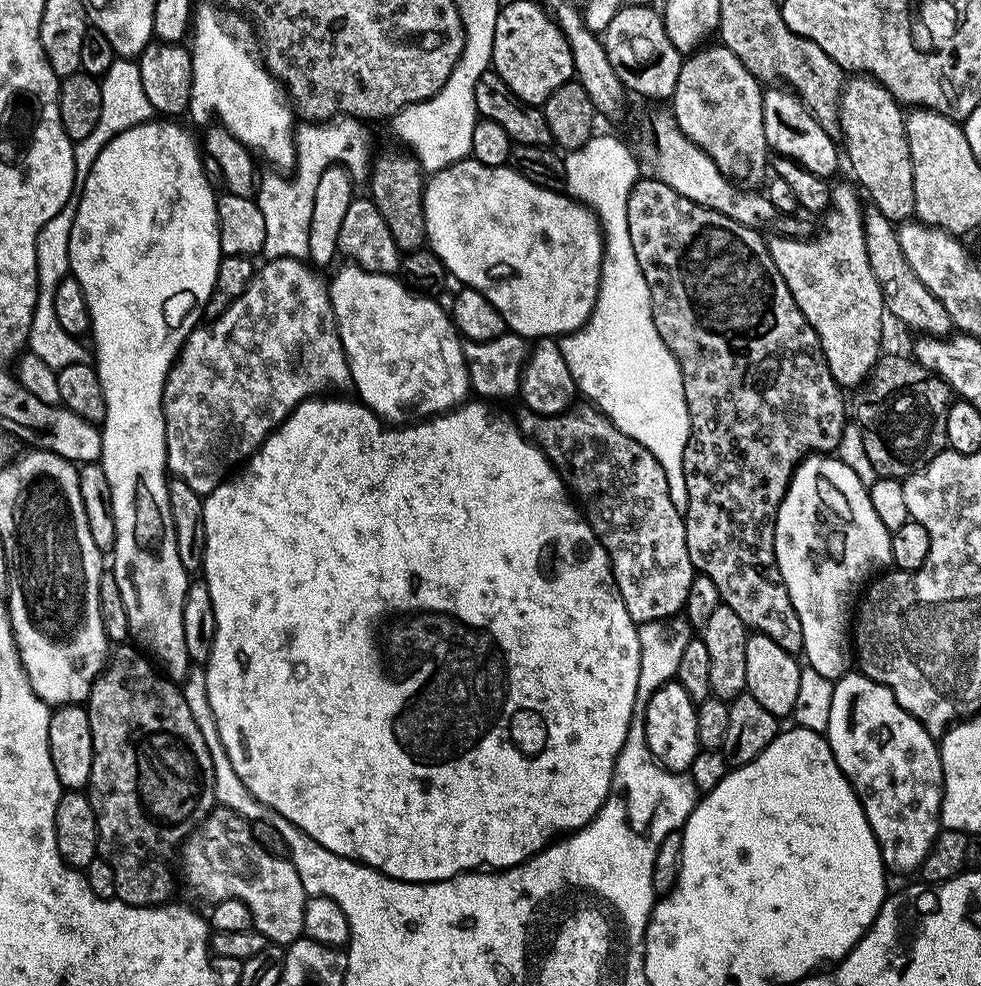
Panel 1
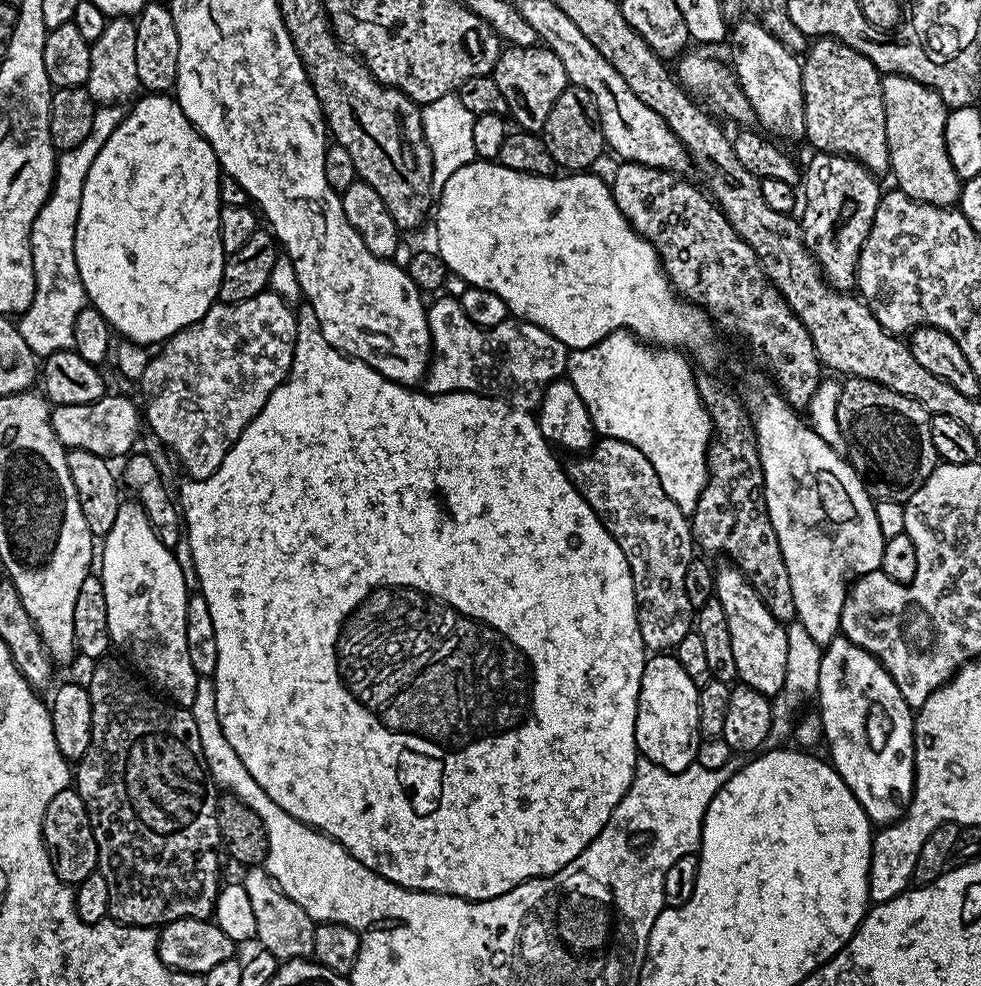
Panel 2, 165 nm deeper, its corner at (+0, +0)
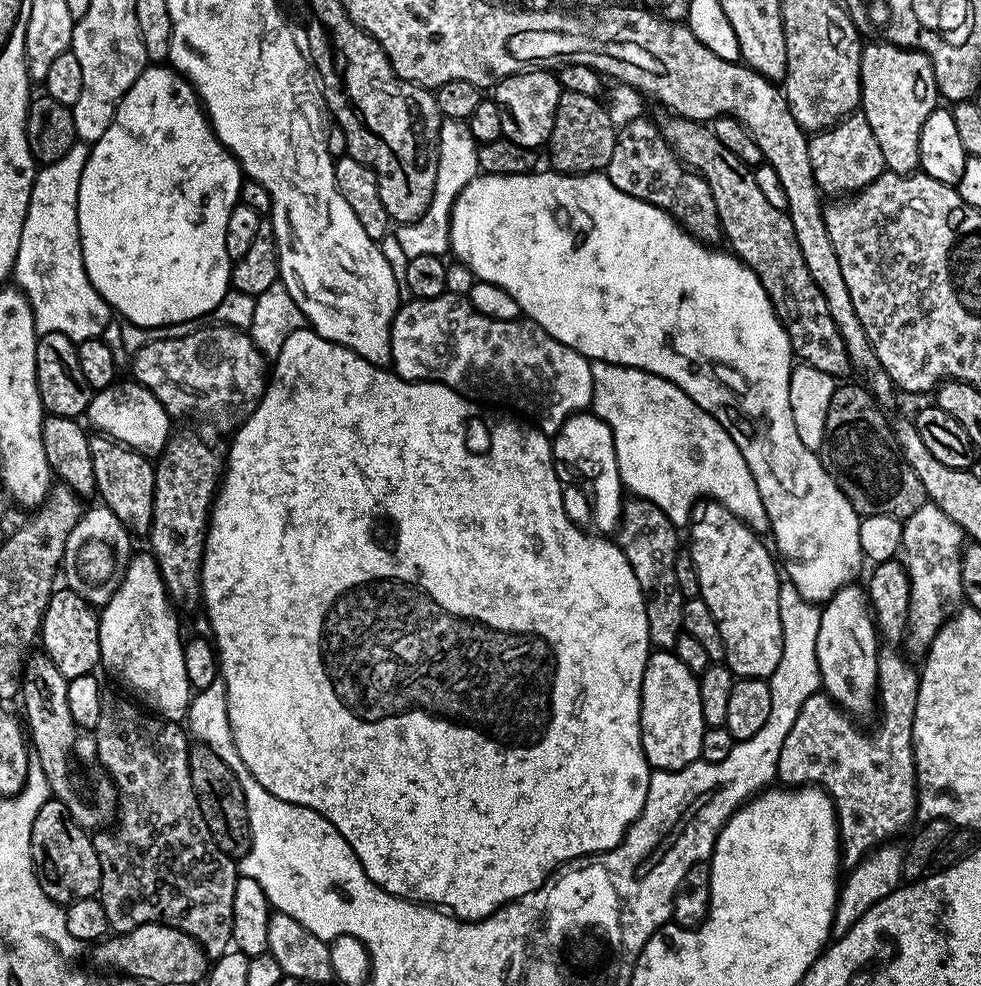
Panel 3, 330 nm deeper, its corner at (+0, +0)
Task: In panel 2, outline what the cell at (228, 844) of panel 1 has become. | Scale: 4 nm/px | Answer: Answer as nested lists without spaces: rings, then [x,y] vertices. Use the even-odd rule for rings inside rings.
[[[252,866],[242,877],[245,890],[250,894],[254,906],[254,918],[258,918],[258,944],[263,951],[274,954],[277,961],[302,960],[312,956],[314,950],[314,930],[316,924],[308,914],[308,909],[298,906],[283,892],[260,866]]]

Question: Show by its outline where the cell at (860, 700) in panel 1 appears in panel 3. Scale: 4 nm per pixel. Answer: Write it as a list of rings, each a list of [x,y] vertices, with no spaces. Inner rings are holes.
[[[863,587],[838,590],[820,608],[818,666],[823,691],[853,718],[873,715],[878,704],[878,629]]]

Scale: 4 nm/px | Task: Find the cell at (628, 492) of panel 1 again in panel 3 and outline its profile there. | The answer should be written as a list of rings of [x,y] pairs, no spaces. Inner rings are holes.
[[[632,498],[625,503],[624,512],[620,516],[618,543],[640,583],[648,619],[648,642],[656,650],[675,649],[676,640],[684,627],[684,601],[686,598],[678,590],[678,582],[674,578],[674,562],[682,548],[680,536],[676,532],[679,532],[677,525],[672,524],[670,518],[666,518],[666,514],[662,514],[662,510],[658,510],[658,506],[654,506],[649,500]]]

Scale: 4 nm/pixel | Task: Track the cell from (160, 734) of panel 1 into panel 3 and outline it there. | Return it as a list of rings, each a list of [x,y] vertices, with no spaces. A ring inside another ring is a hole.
[[[112,694],[105,695],[102,702],[102,718],[98,718],[98,726],[94,730],[96,756],[116,786],[118,816],[120,812],[120,825],[113,832],[100,830],[92,836],[92,845],[96,848],[96,853],[100,859],[100,891],[98,898],[106,910],[108,926],[113,933],[129,932],[140,924],[169,924],[171,928],[177,928],[186,934],[190,934],[190,938],[194,938],[200,943],[200,947],[208,955],[209,961],[214,962],[219,956],[223,956],[225,952],[229,951],[232,944],[232,911],[234,910],[234,886],[238,875],[238,864],[237,861],[233,860],[231,856],[227,856],[217,846],[206,826],[206,822],[202,818],[202,810],[198,806],[198,798],[194,794],[194,786],[190,778],[190,766],[188,765],[189,733],[179,723],[163,719],[151,711],[141,708],[136,704],[131,704],[128,700],[119,700],[118,697],[112,696]]]

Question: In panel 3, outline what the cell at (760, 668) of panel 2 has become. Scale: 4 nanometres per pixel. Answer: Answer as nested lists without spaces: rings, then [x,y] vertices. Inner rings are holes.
[[[701,503],[694,516],[690,524],[690,551],[698,570],[699,599],[710,606],[710,614],[718,622],[724,647],[723,663],[737,678],[771,678],[774,670],[778,670],[778,662],[782,662],[782,618],[778,614],[782,576],[777,561],[770,548],[768,553],[767,546],[760,541],[763,539],[726,505]]]

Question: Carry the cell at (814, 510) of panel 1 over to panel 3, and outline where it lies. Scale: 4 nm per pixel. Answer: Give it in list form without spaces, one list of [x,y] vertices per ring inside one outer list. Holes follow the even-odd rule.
[[[537,170],[529,172],[527,176],[489,176],[481,174],[476,176],[467,184],[466,187],[458,194],[458,198],[452,207],[452,218],[450,220],[450,242],[452,243],[450,252],[459,263],[465,264],[469,270],[476,275],[477,280],[485,280],[494,286],[502,286],[502,290],[506,290],[506,294],[510,294],[510,298],[514,298],[514,302],[518,302],[521,313],[527,319],[533,320],[538,326],[542,326],[542,330],[546,330],[546,334],[550,334],[558,342],[562,342],[566,346],[570,346],[578,354],[582,354],[589,362],[593,360],[601,360],[602,362],[610,362],[611,364],[621,364],[627,368],[641,368],[650,374],[658,374],[658,378],[666,378],[670,382],[674,382],[678,387],[687,394],[698,406],[702,406],[702,410],[706,410],[706,414],[710,414],[717,422],[724,427],[730,434],[730,438],[734,438],[734,446],[738,446],[738,450],[742,450],[742,458],[746,458],[746,466],[750,466],[750,474],[754,474],[754,482],[758,486],[758,494],[762,494],[762,506],[766,506],[766,514],[768,515],[768,527],[770,536],[776,539],[775,551],[780,551],[779,559],[782,561],[782,572],[786,577],[787,583],[793,584],[798,590],[798,594],[802,594],[802,598],[809,600],[811,604],[817,606],[823,605],[828,601],[834,593],[843,588],[849,587],[853,583],[852,580],[856,576],[856,571],[860,568],[860,563],[865,563],[866,557],[862,550],[862,542],[860,541],[860,521],[862,519],[860,513],[854,510],[852,503],[846,498],[846,494],[842,494],[842,490],[836,485],[836,480],[828,471],[825,461],[821,459],[817,453],[812,452],[804,445],[802,438],[798,438],[798,426],[794,426],[794,414],[790,410],[790,378],[792,377],[792,369],[794,367],[794,357],[792,355],[792,347],[790,346],[790,338],[786,334],[786,330],[782,326],[782,322],[776,317],[776,312],[772,308],[770,298],[766,294],[766,290],[762,286],[762,282],[758,282],[758,274],[754,274],[754,270],[750,270],[741,262],[731,251],[723,250],[716,246],[709,246],[700,240],[694,239],[689,232],[680,227],[680,224],[673,216],[666,214],[658,206],[654,206],[650,202],[642,202],[638,198],[634,198],[630,194],[622,194],[622,190],[618,190],[618,186],[614,186],[614,182],[610,182],[607,175],[604,174],[565,174],[555,170]]]

